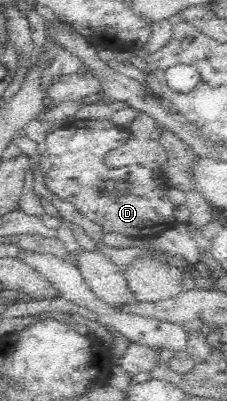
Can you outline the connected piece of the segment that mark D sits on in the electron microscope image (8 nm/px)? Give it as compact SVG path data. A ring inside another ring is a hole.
M111 118L77 120L51 132L46 137L46 152L51 162L47 186L51 184L48 188L51 192L55 192L61 200L71 202L98 225L103 234L116 232L139 239L160 237L179 224L175 218L175 204L165 195L171 185L164 180L163 170L141 165L113 169L105 163L106 155L111 150L124 146L131 138L131 132L117 126ZM63 182L69 186L75 184L75 198L71 198L71 194L65 194L63 198ZM117 182L124 183L126 188L116 192L106 190L108 183Z

